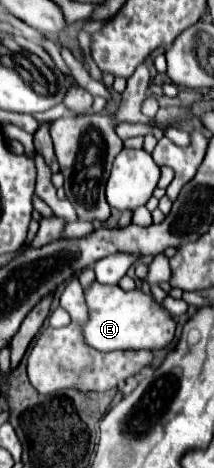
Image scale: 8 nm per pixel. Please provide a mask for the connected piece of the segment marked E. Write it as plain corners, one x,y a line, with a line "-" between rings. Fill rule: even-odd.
93,282
89,290
85,290
87,306
89,306
89,322
83,328
83,336
89,346
111,352
111,350
159,350
165,348
175,334
175,320
169,312
155,302
151,294
143,294
141,290
125,292
121,286
107,286

